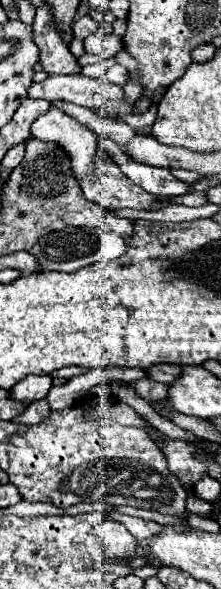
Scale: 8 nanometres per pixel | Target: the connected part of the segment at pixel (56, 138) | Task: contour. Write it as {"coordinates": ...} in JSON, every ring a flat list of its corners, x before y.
{"coordinates":[[51,106,49,112,39,116,31,126,31,134,39,140,59,144,69,154,71,168,79,180,95,174,93,158,97,154,97,136,59,108]]}

